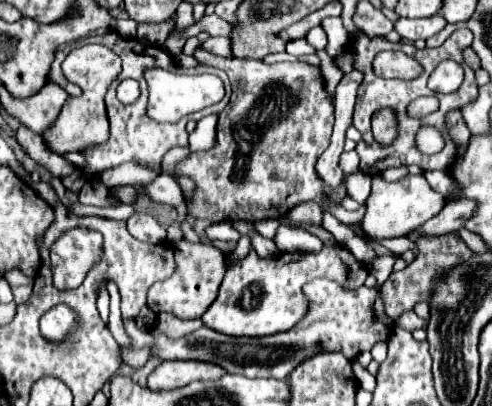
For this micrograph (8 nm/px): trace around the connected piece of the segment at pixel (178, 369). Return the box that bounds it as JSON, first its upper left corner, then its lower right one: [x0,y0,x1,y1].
[148,360,226,390]

